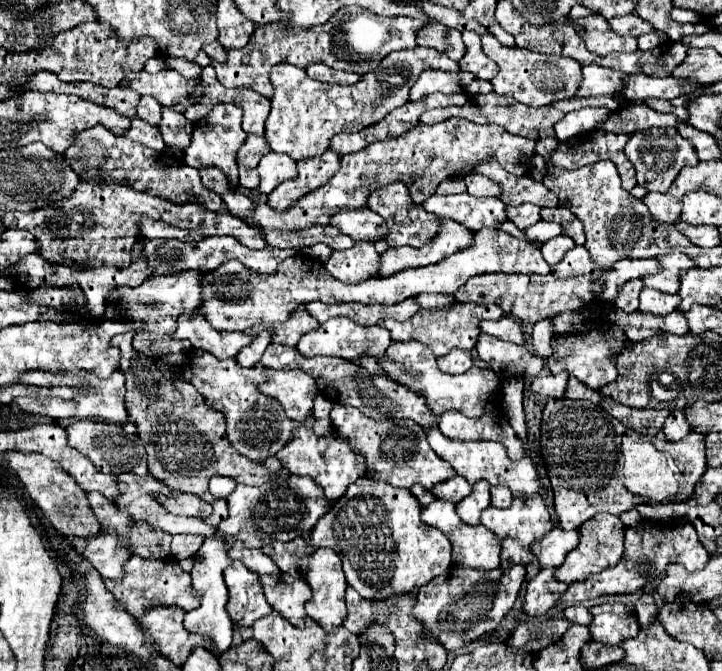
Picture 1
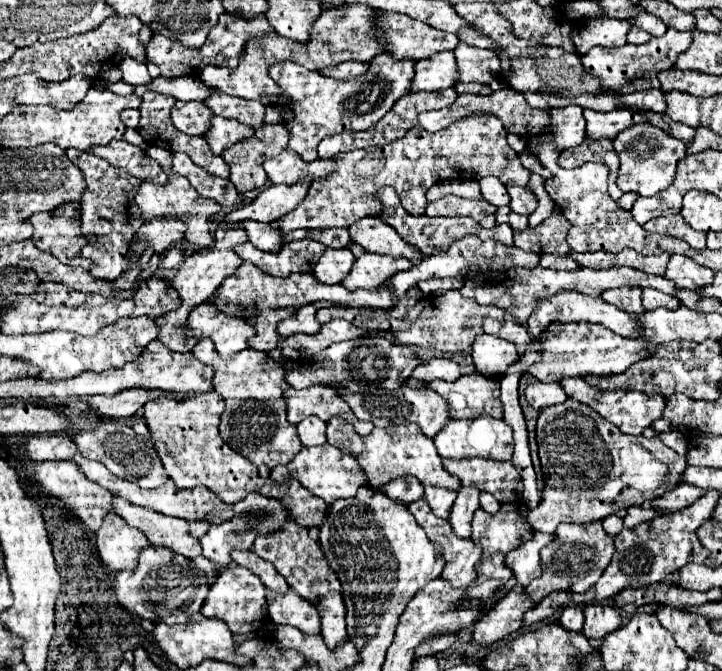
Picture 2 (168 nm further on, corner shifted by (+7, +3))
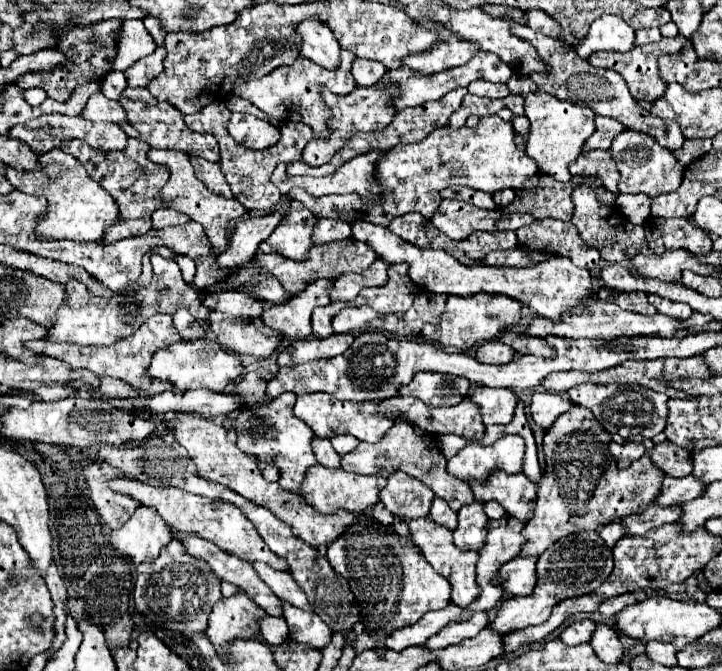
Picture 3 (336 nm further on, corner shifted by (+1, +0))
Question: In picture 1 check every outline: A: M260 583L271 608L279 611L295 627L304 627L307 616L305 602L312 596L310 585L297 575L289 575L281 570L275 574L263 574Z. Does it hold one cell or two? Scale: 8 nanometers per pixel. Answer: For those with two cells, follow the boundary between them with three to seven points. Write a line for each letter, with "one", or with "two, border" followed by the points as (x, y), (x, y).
A: one

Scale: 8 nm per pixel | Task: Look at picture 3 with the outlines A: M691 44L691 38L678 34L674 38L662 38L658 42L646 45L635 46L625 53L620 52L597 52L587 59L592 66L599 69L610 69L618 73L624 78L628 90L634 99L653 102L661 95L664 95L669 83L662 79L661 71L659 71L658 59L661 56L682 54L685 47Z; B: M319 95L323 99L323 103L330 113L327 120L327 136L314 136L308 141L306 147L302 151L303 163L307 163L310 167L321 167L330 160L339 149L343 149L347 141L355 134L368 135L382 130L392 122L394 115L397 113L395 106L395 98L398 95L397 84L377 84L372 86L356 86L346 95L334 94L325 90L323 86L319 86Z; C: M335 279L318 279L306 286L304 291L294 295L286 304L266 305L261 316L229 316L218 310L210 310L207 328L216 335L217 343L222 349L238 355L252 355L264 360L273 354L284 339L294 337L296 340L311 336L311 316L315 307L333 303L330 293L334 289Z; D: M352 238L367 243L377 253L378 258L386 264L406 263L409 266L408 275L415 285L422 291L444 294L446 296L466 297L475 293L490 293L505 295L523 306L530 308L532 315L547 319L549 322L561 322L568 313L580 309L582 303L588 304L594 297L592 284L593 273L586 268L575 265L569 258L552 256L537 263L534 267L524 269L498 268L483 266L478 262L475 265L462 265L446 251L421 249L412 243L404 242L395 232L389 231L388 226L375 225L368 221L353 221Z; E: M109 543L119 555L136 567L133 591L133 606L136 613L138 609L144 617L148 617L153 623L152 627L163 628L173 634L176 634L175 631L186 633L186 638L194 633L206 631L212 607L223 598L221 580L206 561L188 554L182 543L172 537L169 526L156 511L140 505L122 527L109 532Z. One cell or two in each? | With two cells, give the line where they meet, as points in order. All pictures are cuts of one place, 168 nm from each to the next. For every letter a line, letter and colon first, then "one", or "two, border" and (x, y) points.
A: one
B: one
C: two, border (261, 316), (261, 320), (275, 330), (282, 338)
D: one
E: two, border (173, 538), (151, 561), (135, 566)

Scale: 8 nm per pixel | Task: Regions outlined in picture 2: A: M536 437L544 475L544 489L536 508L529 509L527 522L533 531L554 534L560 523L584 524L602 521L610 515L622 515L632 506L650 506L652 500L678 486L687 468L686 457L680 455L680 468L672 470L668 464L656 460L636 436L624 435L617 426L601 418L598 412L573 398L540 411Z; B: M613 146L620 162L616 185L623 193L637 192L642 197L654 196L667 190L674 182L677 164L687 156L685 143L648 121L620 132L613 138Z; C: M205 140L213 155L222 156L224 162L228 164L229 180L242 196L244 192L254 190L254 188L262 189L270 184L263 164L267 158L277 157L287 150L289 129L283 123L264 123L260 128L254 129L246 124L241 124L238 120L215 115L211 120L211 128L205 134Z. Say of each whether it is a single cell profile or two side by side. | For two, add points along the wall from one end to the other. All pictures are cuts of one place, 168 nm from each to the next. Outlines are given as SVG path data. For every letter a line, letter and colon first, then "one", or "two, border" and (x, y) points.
A: one
B: one
C: two, border (255, 129), (250, 137), (229, 145), (220, 155)

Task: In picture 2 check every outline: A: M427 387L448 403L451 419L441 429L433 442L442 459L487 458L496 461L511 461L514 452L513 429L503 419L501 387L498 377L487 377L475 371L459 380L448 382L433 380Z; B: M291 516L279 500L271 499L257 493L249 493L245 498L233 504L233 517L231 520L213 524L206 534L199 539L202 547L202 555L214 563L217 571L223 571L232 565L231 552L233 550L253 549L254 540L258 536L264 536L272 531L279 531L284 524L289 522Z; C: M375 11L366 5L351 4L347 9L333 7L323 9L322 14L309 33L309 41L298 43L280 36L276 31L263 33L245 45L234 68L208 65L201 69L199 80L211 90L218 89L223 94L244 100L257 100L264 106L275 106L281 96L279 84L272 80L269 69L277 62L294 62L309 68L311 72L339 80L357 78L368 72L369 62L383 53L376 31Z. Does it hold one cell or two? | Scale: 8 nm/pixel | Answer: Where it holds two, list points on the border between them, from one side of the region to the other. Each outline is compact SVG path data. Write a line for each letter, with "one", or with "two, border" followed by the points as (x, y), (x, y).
A: two, border (451, 419), (473, 418), (482, 414), (502, 419)
B: one
C: two, border (368, 63), (366, 61), (350, 59), (325, 67), (321, 72)

